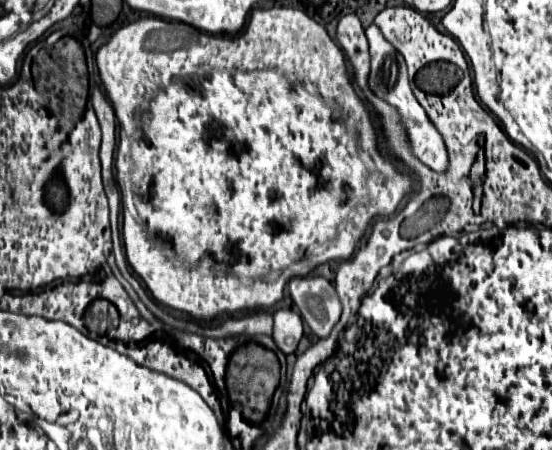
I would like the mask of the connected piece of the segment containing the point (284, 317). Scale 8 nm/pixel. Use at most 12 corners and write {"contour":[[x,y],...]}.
{"contour":[[289,309],[275,315],[273,339],[293,353],[303,337],[301,315]]}

